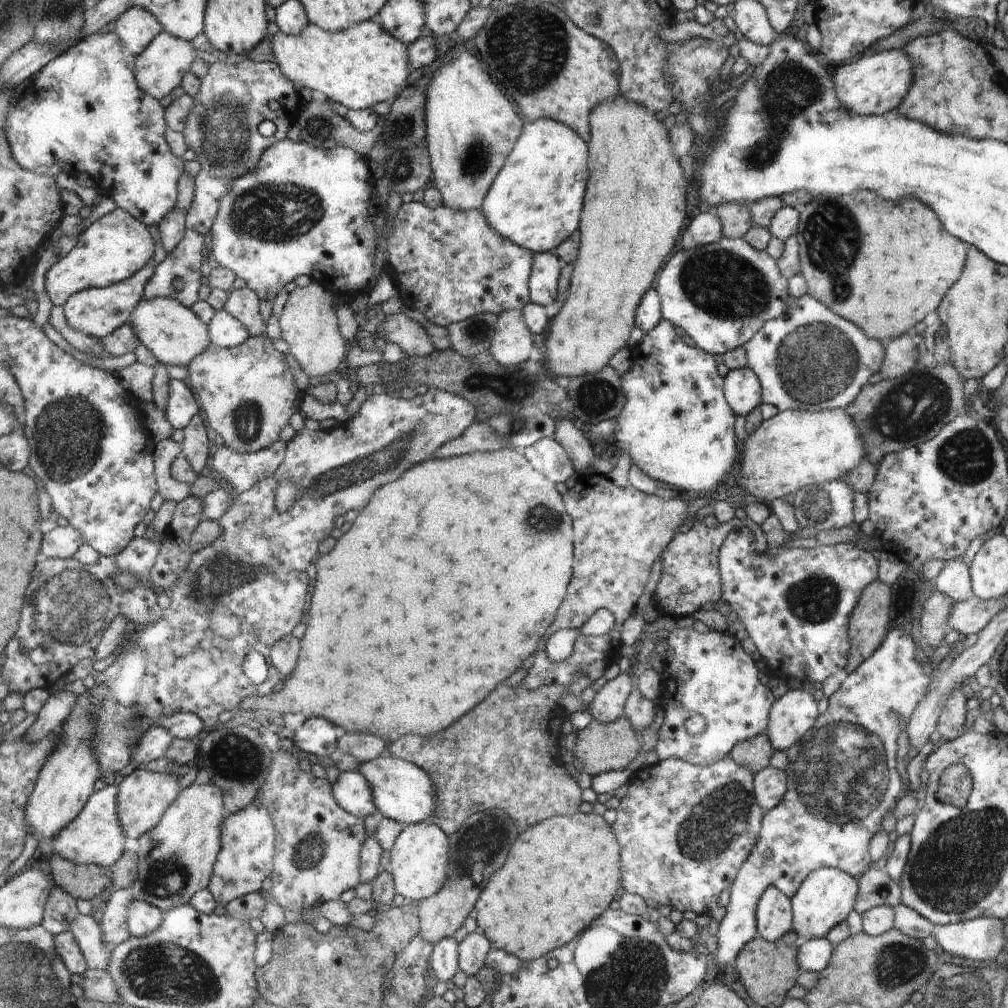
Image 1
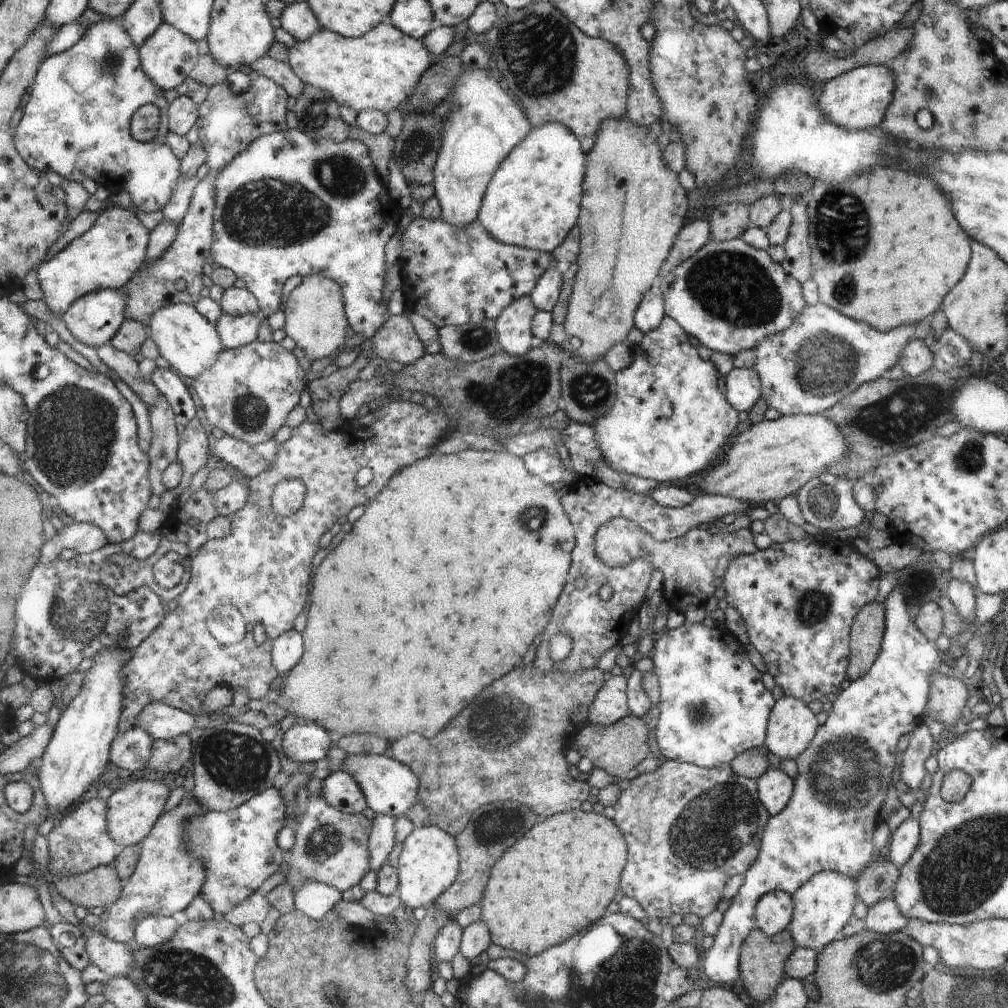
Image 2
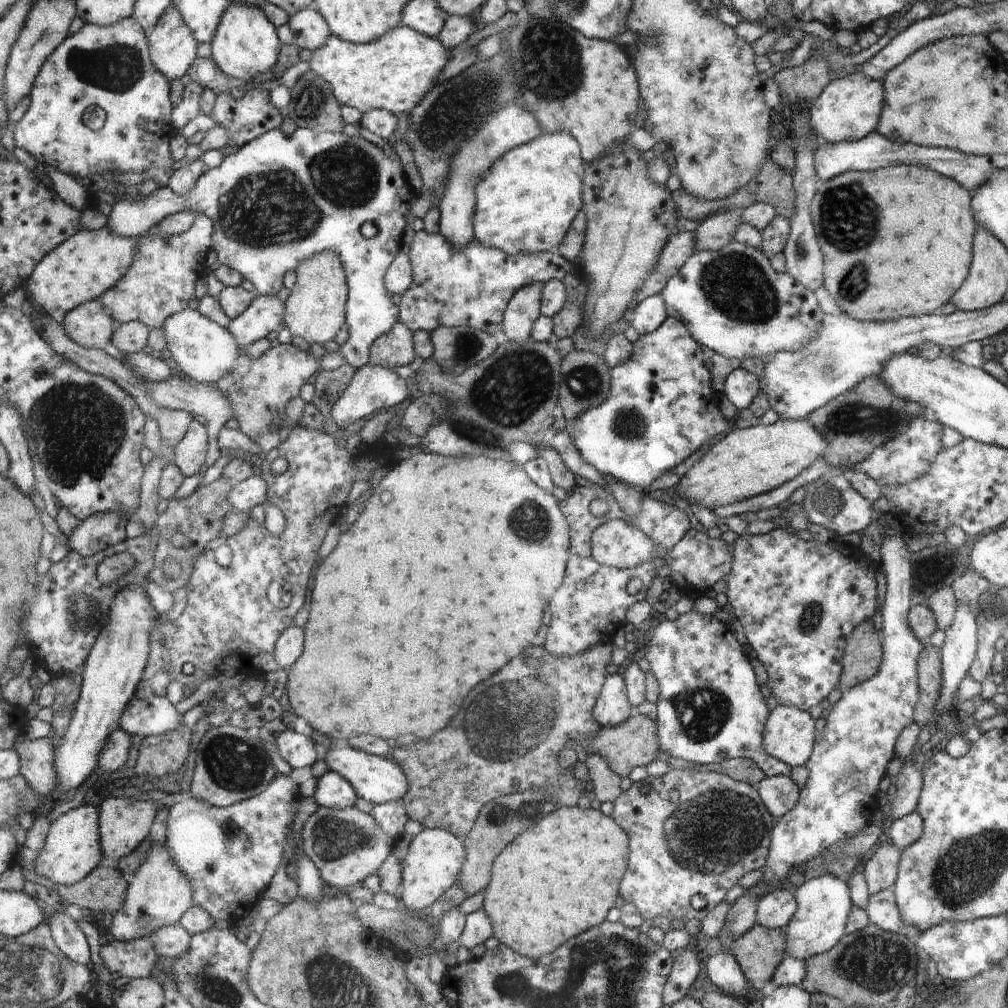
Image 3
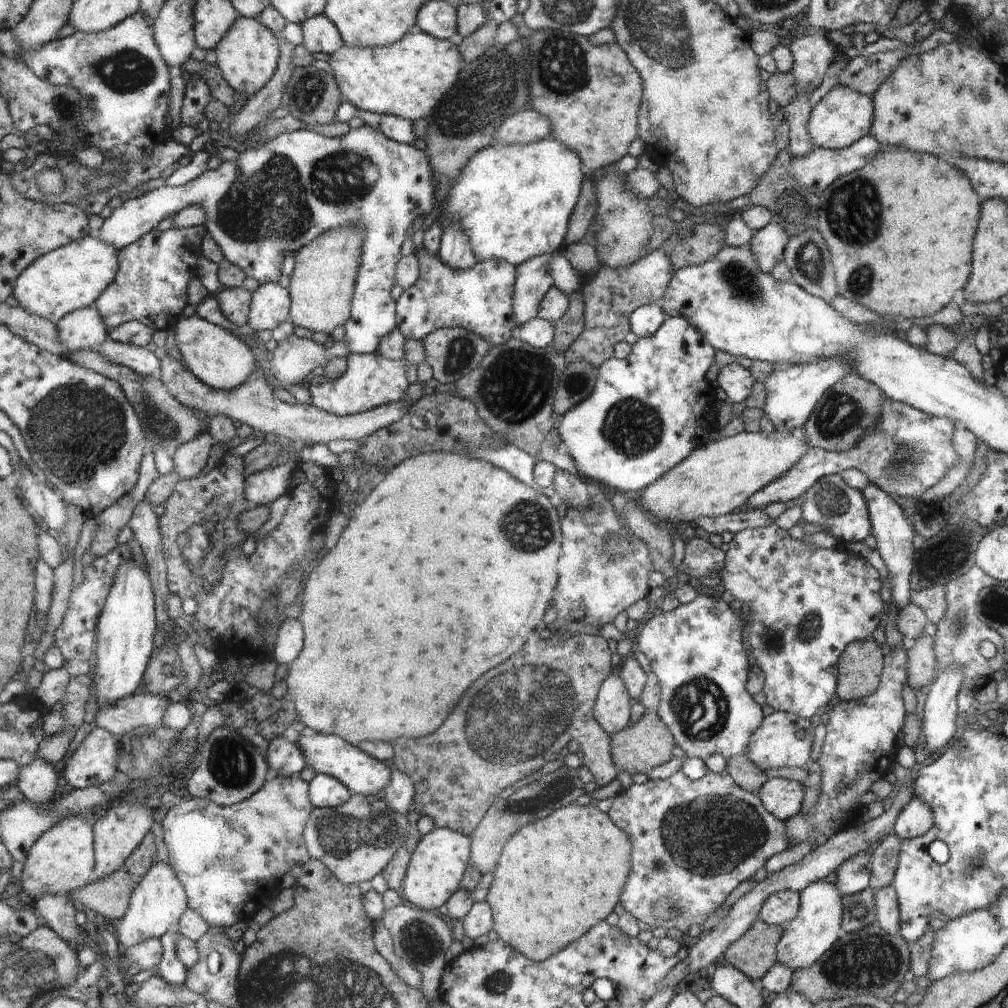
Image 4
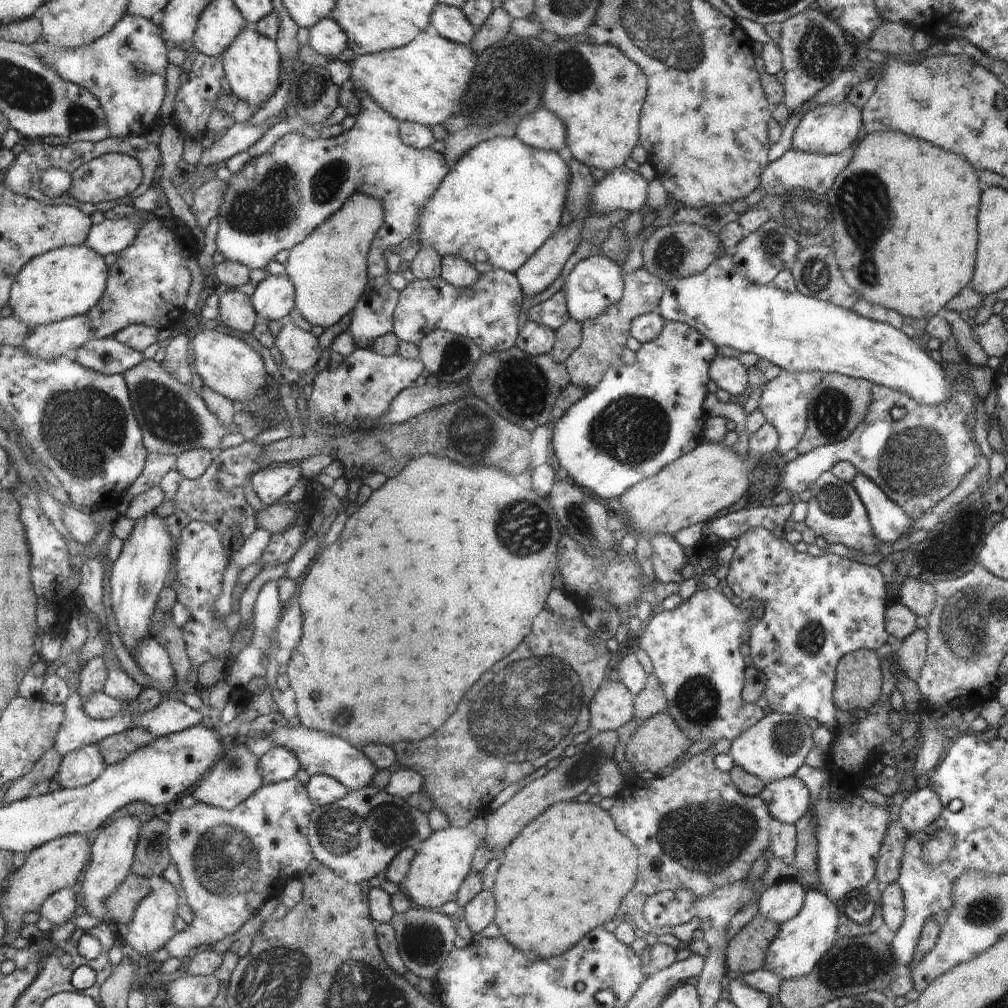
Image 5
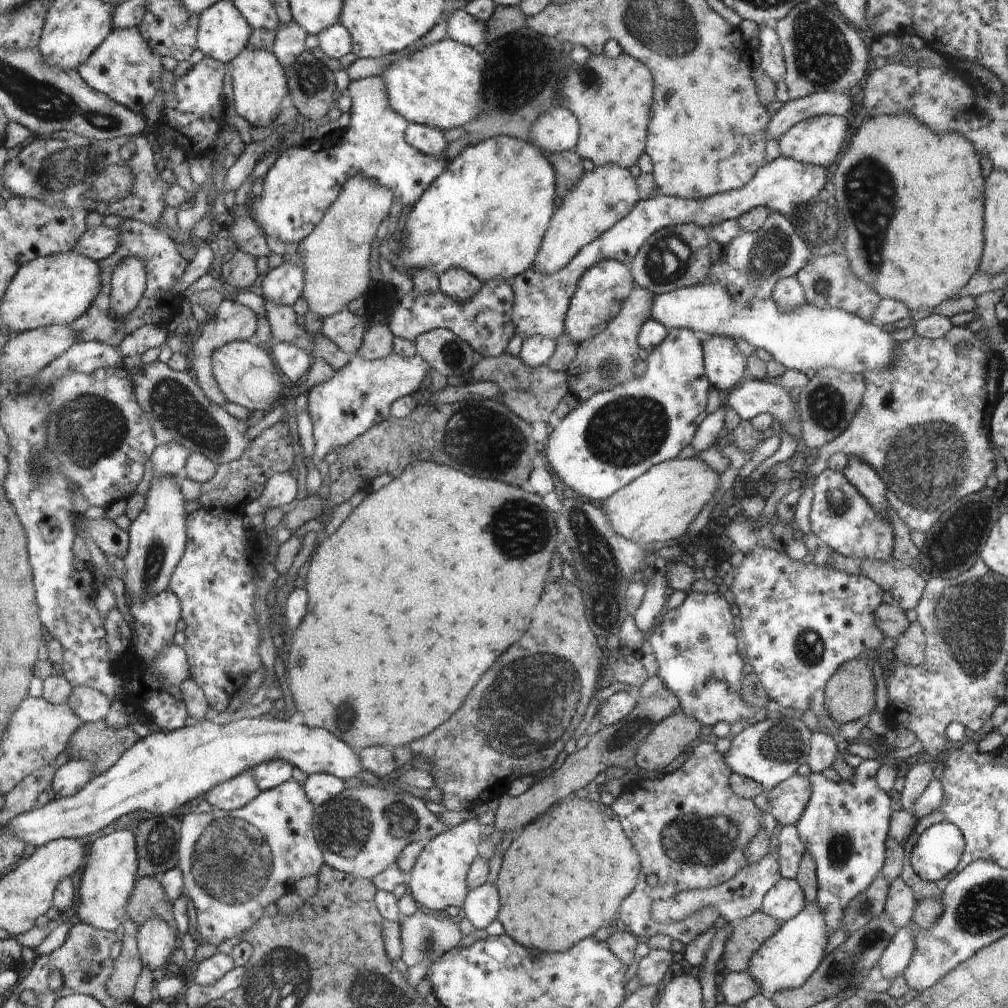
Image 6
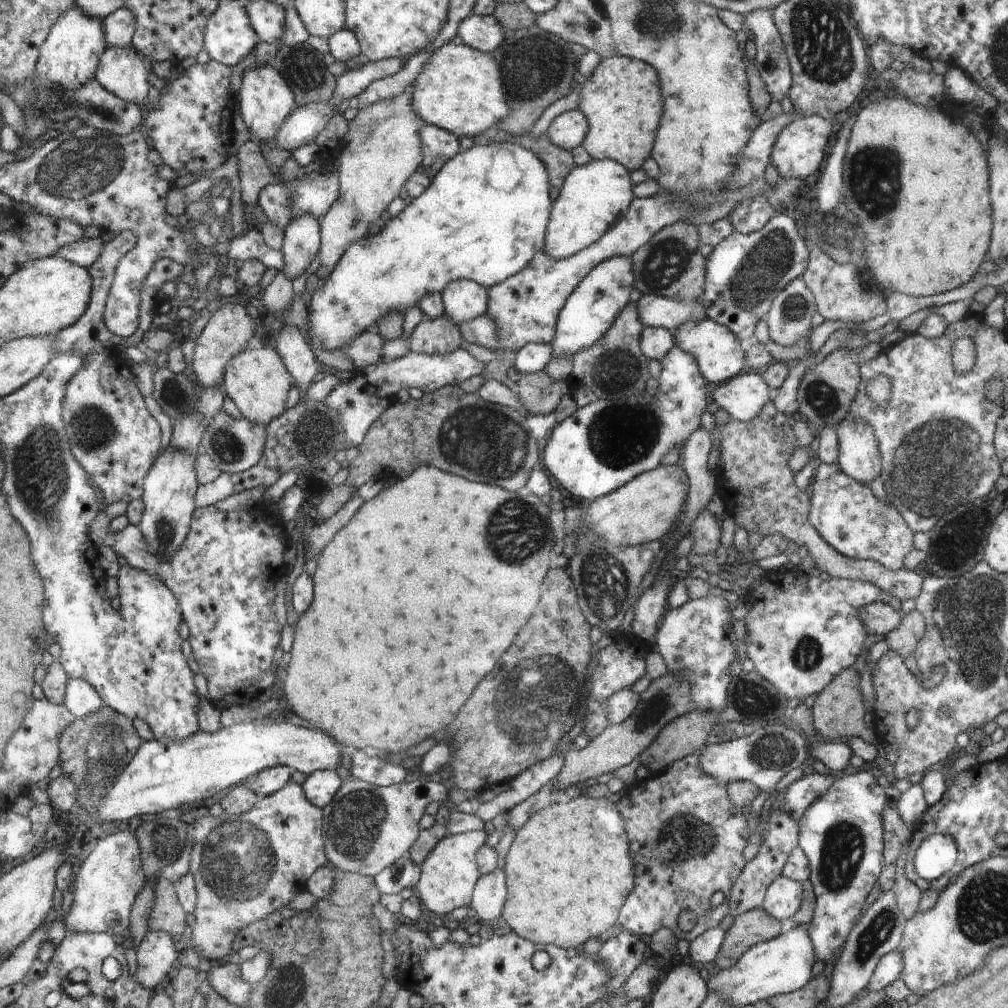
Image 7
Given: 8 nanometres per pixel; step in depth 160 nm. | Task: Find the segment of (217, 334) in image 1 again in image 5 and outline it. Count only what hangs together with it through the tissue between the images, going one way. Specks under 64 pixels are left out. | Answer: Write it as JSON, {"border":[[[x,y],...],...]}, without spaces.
{"border":[[[268,274],[254,290],[251,301],[262,322],[279,321],[297,307],[296,286],[287,276]]]}

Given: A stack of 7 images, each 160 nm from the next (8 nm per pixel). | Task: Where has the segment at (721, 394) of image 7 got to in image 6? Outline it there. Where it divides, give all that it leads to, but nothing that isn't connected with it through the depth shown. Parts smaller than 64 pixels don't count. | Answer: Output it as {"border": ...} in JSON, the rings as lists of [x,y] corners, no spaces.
{"border":[[[768,378],[746,380],[738,388],[723,394],[724,404],[728,408],[733,408],[740,416],[742,421],[751,421],[756,415],[762,413],[771,414],[777,418],[781,424],[786,423],[788,432],[796,440],[800,440],[800,423],[794,418],[796,404],[790,399],[790,389],[786,390],[779,383]]]}

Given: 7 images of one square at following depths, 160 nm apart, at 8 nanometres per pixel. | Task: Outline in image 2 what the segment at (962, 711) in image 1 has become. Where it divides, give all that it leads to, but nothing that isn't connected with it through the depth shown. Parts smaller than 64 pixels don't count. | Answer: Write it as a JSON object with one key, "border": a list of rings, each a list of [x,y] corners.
{"border":[[[936,672],[932,676],[931,694],[925,716],[942,722],[945,728],[954,725],[968,702],[968,688],[960,679]]]}

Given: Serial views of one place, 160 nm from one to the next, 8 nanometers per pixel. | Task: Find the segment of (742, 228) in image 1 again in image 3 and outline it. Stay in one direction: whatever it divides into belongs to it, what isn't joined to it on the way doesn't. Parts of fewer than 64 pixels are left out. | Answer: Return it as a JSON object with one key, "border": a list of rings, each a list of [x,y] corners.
{"border":[[[732,211],[714,213],[699,222],[694,232],[696,251],[719,251],[735,238],[736,227],[740,224]]]}

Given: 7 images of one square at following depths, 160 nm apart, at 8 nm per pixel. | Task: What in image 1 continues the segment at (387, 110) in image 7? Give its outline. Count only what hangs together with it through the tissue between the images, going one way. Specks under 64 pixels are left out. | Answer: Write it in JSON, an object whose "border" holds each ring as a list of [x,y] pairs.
{"border":[[[312,281],[308,286],[296,286],[289,292],[285,307],[279,316],[281,337],[289,344],[289,352],[309,378],[322,376],[329,379],[332,370],[336,370],[344,358],[344,340],[338,332],[334,302],[336,300],[329,289]]]}

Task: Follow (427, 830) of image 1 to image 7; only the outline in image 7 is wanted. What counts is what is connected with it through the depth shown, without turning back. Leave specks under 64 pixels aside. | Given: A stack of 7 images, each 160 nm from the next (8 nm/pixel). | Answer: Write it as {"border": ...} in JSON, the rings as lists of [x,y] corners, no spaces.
{"border":[[[485,831],[448,835],[434,846],[421,863],[419,880],[414,889],[416,896],[426,908],[438,915],[444,915],[452,913],[456,908],[471,906],[475,891],[474,884],[476,880],[481,879],[476,855],[485,846],[487,836]]]}

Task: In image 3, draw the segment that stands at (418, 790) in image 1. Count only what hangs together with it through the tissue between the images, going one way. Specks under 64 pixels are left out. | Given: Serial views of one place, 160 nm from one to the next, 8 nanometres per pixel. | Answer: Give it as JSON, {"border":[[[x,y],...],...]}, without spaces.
{"border":[[[333,741],[332,746],[327,750],[321,750],[321,756],[326,761],[329,770],[340,773],[357,791],[357,796],[381,805],[393,802],[394,799],[404,799],[408,792],[407,776],[402,768],[386,757],[371,755],[370,753],[352,748],[348,743]]]}

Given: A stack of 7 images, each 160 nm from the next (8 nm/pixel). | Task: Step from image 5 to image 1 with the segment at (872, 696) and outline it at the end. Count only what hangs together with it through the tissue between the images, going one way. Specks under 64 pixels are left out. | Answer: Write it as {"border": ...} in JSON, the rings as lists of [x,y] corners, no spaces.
{"border":[[[875,580],[866,588],[862,604],[854,607],[854,620],[849,620],[850,664],[846,672],[857,670],[874,651],[880,647],[889,632],[892,621],[892,588],[880,580]]]}

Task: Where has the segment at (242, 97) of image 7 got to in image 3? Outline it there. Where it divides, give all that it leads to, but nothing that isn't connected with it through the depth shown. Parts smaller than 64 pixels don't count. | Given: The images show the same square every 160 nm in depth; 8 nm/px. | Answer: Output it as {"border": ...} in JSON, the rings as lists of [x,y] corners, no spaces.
{"border":[[[234,2],[229,4],[212,46],[213,57],[226,74],[247,86],[252,86],[252,79],[258,74],[272,70],[281,52],[276,28],[265,12],[260,7]]]}

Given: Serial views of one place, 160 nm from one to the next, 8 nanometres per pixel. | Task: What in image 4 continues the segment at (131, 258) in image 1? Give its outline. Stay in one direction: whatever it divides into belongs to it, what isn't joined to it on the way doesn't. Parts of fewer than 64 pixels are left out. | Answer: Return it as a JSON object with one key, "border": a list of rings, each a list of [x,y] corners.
{"border":[[[93,233],[73,244],[54,250],[18,280],[15,298],[22,307],[38,312],[58,324],[72,312],[93,306],[117,280],[121,268],[121,251]]]}

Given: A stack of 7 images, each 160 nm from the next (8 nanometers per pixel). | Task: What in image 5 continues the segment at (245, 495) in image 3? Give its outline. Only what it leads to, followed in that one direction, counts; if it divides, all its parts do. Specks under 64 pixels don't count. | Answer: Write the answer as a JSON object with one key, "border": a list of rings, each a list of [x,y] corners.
{"border":[[[300,463],[286,465],[262,467],[252,477],[252,488],[264,505],[277,503],[301,479]]]}

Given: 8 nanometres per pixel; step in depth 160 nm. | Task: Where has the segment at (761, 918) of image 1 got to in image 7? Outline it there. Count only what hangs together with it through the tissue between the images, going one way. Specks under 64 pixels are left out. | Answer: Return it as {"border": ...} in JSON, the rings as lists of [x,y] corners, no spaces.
{"border":[[[784,874],[772,884],[765,896],[764,910],[774,919],[787,922],[804,903],[804,885]]]}

